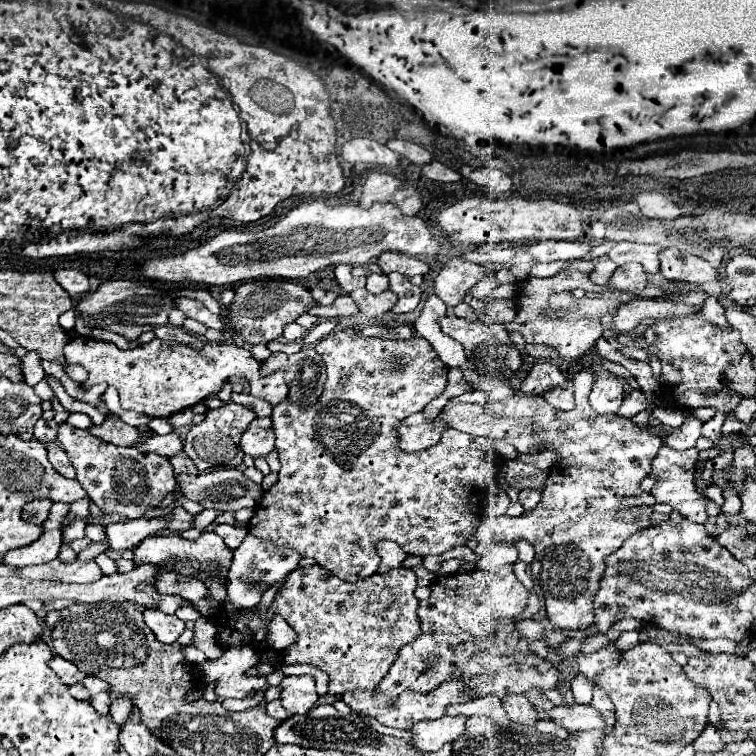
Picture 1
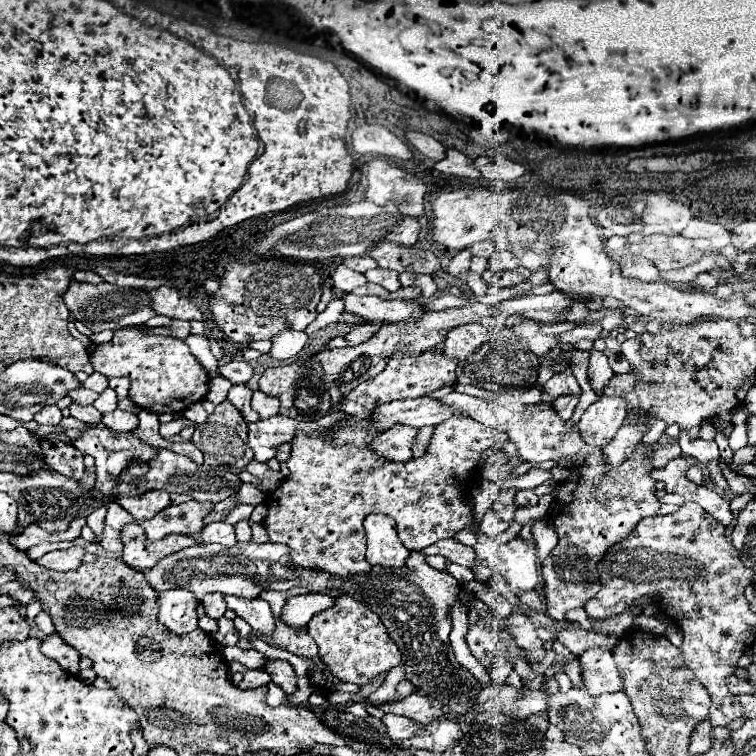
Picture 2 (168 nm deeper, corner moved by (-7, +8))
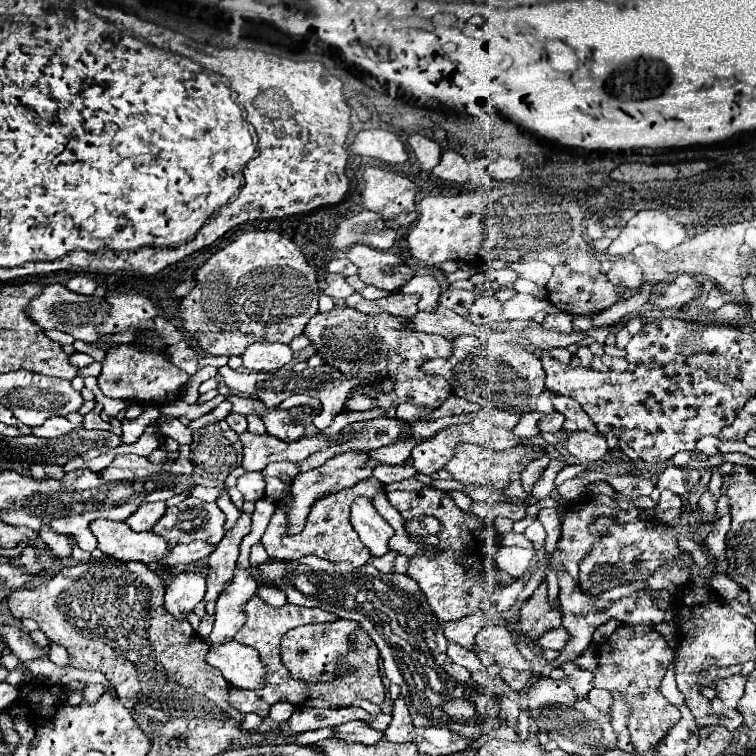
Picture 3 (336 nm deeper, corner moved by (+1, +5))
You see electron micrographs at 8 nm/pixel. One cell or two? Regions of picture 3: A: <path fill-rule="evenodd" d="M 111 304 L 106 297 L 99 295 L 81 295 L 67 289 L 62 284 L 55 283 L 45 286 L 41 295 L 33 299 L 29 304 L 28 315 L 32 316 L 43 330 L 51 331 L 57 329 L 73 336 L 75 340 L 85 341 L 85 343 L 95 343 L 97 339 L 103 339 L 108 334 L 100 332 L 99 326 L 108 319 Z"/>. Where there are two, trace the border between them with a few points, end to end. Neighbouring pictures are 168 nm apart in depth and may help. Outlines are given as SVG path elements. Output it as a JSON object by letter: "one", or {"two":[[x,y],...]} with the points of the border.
{"A":"one"}

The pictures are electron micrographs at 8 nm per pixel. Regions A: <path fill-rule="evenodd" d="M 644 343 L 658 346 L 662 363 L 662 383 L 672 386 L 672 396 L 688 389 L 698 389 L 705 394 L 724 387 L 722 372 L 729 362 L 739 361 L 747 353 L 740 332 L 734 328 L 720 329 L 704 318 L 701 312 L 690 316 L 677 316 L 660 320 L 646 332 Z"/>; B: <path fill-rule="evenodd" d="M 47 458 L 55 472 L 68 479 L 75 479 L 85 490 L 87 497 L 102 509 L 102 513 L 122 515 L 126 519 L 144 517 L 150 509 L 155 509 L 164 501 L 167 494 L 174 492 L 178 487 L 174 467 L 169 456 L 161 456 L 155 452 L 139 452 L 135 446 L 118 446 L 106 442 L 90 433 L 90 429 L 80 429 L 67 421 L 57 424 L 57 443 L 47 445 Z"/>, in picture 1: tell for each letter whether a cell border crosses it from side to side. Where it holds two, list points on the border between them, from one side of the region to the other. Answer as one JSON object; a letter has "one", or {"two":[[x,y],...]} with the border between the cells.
{"A":"one","B":{"two":[[56,443],[61,446],[70,460],[75,470],[75,479]]}}

